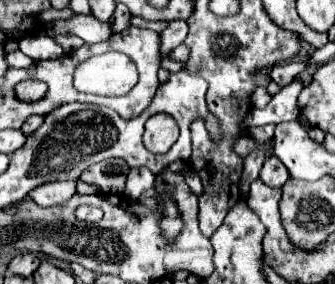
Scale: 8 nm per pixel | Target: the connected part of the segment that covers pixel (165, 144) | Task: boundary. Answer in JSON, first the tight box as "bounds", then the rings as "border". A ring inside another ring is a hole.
{"bounds":[145,114,180,154],"border":[[[155,114],[145,124],[145,148],[153,154],[165,154],[177,141],[180,130],[168,114]]]}

